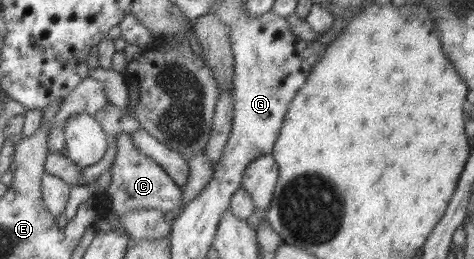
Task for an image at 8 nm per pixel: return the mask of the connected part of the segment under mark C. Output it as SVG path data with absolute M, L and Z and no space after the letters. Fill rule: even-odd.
M119 133L114 136L114 139L116 154L108 168L109 176L111 176L109 185L103 192L104 197L101 197L101 194L93 197L96 208L106 210L105 214L100 217L120 220L124 214L132 210L155 209L163 213L181 212L180 208L183 206L180 204L182 200L180 200L179 186L167 176L167 173L156 162L147 158L133 146L130 134Z

